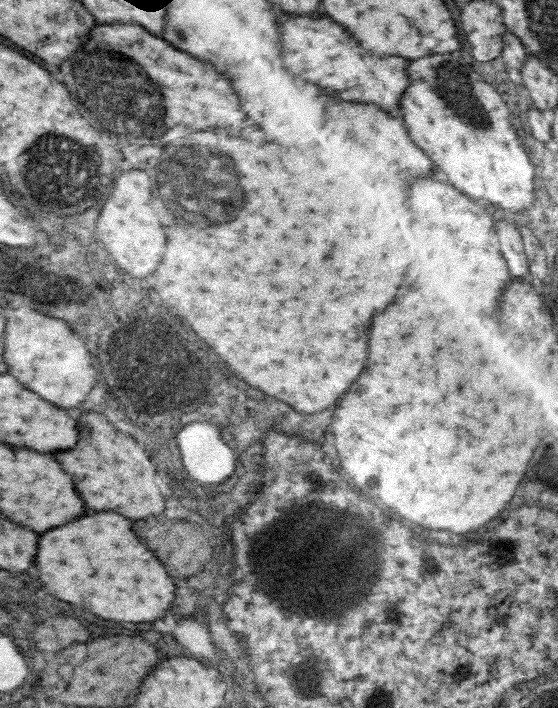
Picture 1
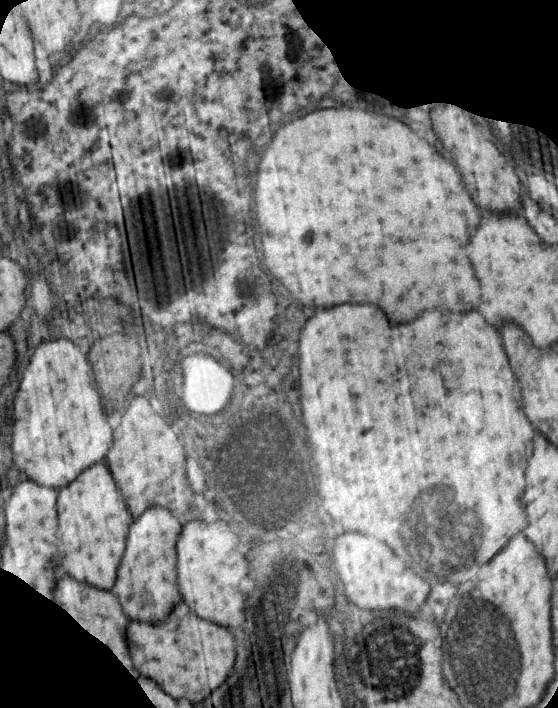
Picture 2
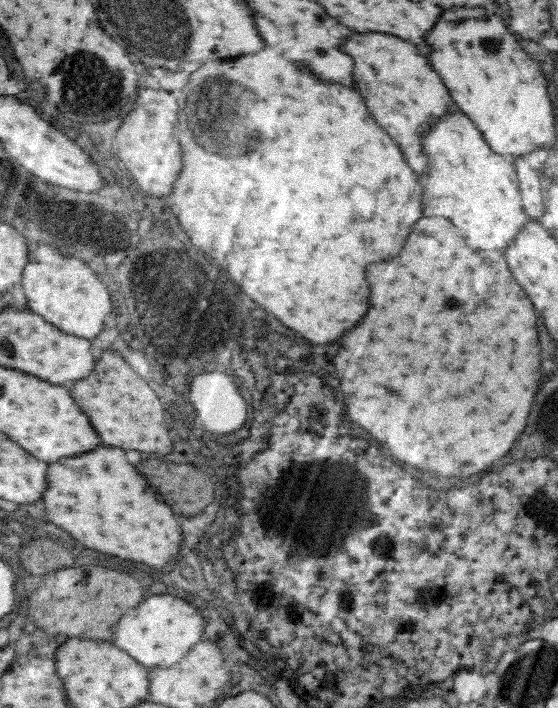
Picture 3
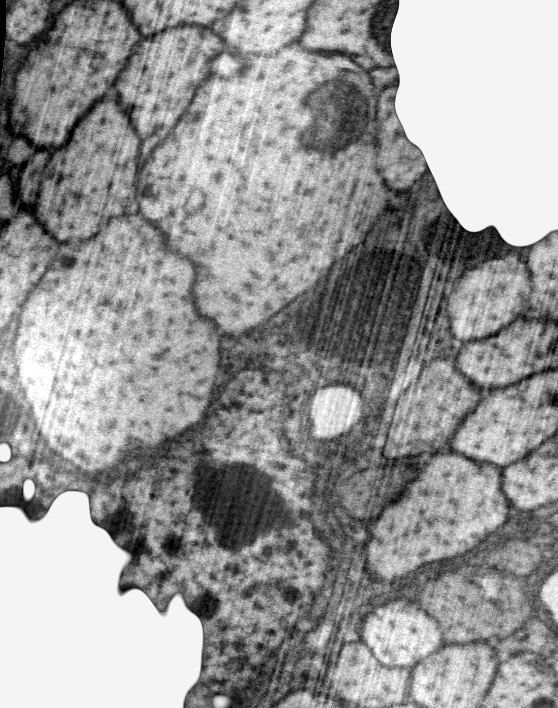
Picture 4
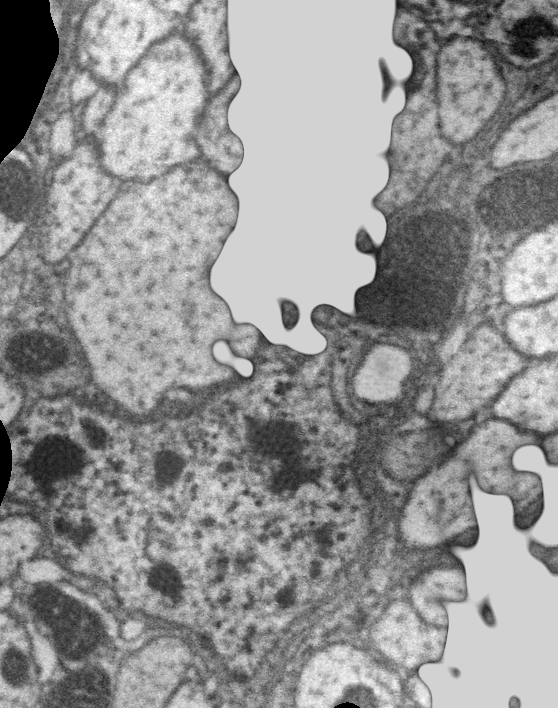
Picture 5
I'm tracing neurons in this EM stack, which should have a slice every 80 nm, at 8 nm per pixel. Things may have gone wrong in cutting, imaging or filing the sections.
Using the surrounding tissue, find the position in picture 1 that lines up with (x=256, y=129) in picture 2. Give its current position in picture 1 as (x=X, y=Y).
(x=458, y=546)

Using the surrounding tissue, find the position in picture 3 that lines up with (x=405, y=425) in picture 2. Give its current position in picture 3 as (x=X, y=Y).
(x=292, y=209)

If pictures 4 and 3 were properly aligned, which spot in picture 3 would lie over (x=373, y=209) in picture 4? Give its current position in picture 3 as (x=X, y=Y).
(x=184, y=209)

